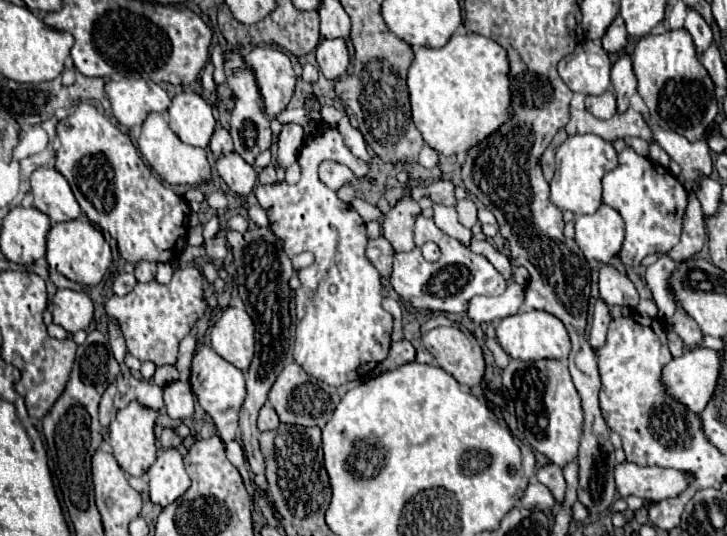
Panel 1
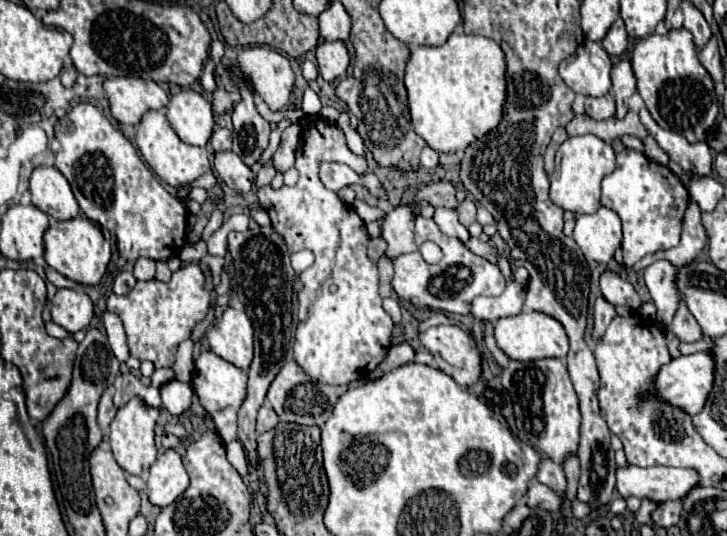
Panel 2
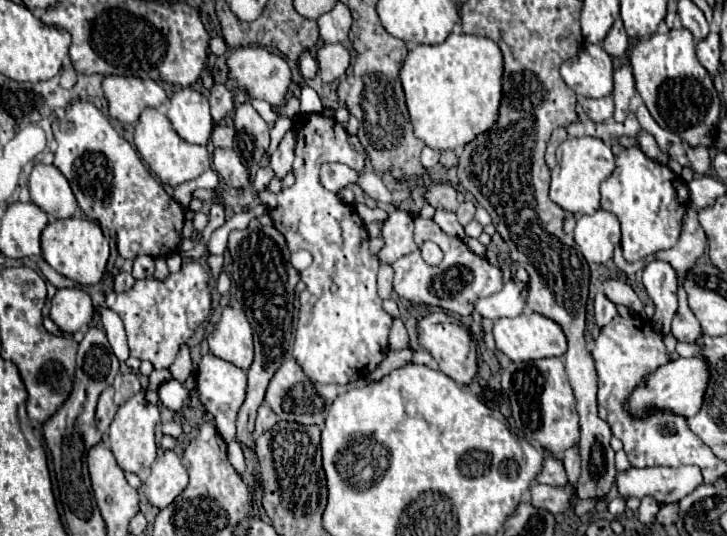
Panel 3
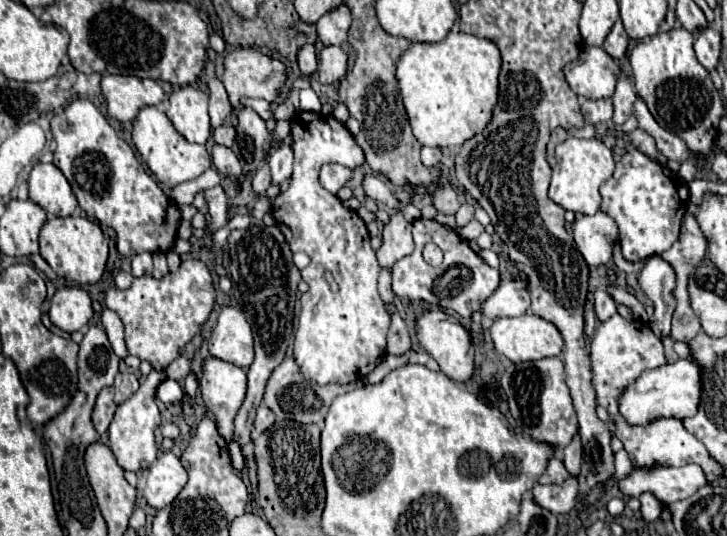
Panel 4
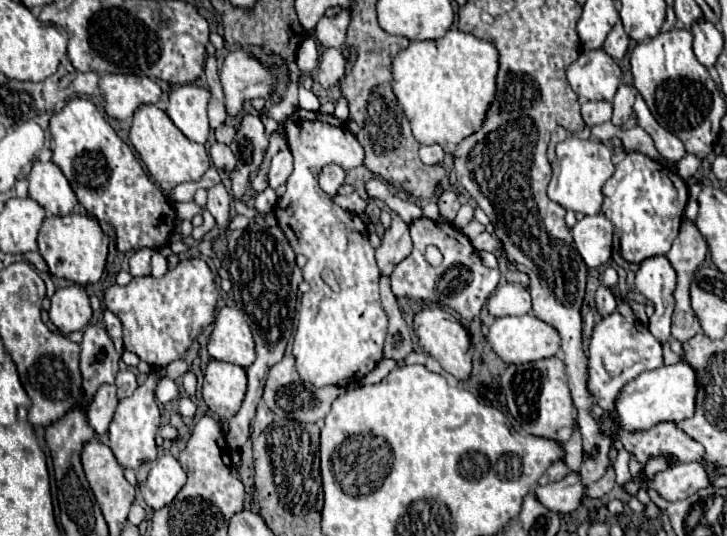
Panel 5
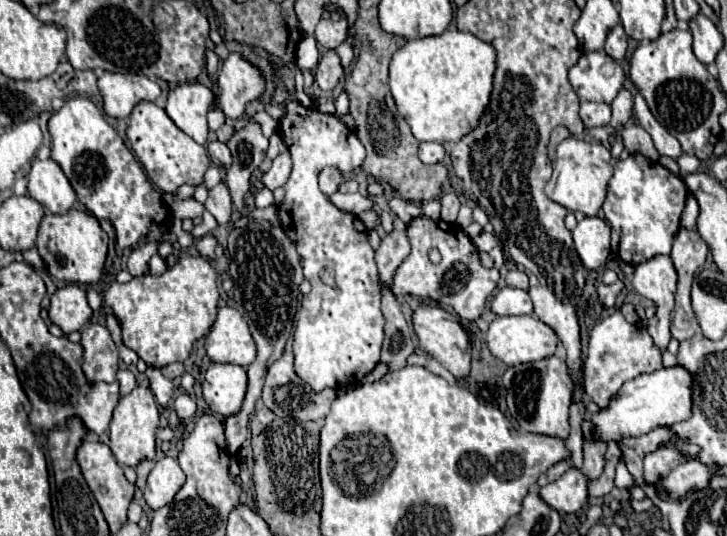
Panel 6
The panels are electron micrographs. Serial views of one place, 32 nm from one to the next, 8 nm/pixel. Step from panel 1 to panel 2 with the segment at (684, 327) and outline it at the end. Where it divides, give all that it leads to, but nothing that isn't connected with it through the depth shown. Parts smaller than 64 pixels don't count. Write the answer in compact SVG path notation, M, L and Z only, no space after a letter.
M680 302L680 306L678 306L674 320L670 324L670 330L680 338L680 342L696 342L702 338L702 330L700 330L698 322L694 320L694 316L684 306L684 302Z

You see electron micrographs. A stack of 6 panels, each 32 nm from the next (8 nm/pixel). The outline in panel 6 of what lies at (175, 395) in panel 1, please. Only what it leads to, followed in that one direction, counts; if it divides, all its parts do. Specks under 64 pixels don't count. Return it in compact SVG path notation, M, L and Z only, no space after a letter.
M152 366L146 370L146 378L150 380L150 386L152 386L152 392L154 392L158 404L166 406L174 398L174 394L176 394L174 382L164 378L162 372L158 368L152 368Z

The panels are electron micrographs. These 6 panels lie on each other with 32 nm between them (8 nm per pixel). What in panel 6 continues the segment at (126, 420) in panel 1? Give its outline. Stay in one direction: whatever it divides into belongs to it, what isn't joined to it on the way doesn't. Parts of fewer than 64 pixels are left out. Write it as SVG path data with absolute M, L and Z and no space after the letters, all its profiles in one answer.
M148 382L138 384L132 390L132 394L120 398L114 410L114 418L110 422L110 450L114 452L118 464L136 468L142 460L154 460L156 458L154 438L156 438L158 424L160 424L160 412Z

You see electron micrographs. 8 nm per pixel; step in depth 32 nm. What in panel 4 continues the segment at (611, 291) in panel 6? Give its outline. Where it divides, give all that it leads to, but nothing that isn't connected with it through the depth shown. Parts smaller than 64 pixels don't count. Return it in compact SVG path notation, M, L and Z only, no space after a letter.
M604 288L596 290L596 318L598 322L606 322L606 318L612 318L616 314L616 302L610 298L610 294Z

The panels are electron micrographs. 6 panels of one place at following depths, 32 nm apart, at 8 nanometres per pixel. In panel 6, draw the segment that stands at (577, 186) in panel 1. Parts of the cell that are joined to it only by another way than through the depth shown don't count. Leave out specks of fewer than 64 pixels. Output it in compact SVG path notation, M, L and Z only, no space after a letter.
M570 136L558 144L556 152L558 158L556 158L554 174L546 184L546 196L552 202L558 202L560 206L572 212L584 212L586 216L596 216L606 198L606 184L614 172L610 164L612 158L610 150L602 142L586 142Z

